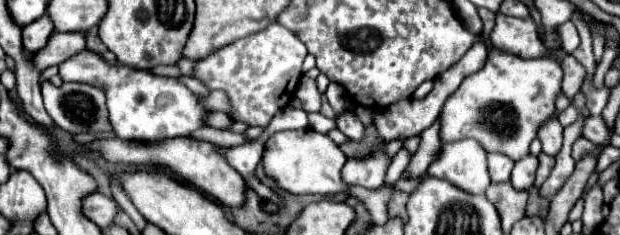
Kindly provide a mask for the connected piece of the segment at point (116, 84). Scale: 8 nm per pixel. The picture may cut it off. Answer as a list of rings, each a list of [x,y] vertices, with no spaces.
[[[84,50],[78,56],[72,56],[60,66],[60,78],[62,82],[88,82],[88,84],[98,84],[106,88],[106,102],[108,102],[108,116],[112,122],[112,128],[118,138],[124,140],[164,140],[164,138],[176,138],[176,136],[186,136],[194,132],[196,128],[204,126],[204,116],[206,110],[198,104],[196,96],[182,86],[174,78],[164,78],[164,76],[154,76],[146,70],[132,70],[130,66],[108,66],[96,52]]]

